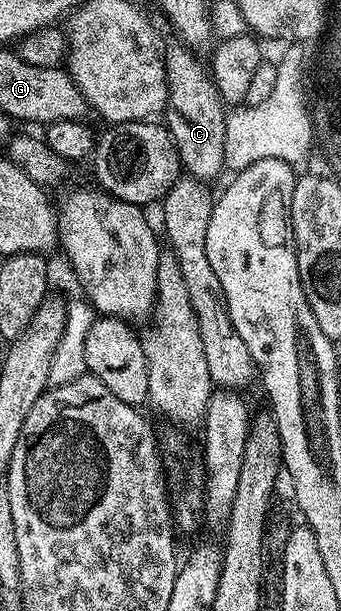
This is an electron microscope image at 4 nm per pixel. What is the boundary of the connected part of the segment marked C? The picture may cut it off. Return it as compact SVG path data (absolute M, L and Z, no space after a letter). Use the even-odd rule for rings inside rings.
M176 44L164 51L165 71L169 85L169 104L163 115L164 125L173 138L177 155L181 157L181 164L186 175L210 180L223 174L225 161L223 160L223 132L225 131L226 107L223 105L219 92L213 83L213 75L209 73L206 63L197 59L198 55L184 44Z

